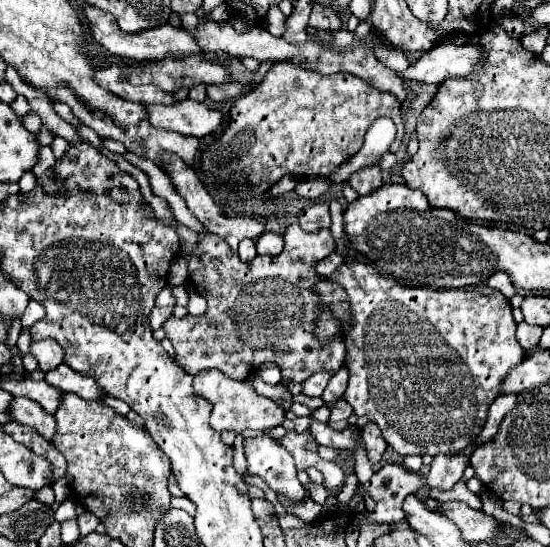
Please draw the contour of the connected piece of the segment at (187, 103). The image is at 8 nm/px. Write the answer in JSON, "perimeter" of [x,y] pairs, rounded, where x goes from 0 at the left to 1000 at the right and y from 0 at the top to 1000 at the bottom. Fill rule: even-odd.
{"perimeter":[[[333,183],[311,194],[267,194],[267,208],[282,234],[315,238],[355,252],[395,241],[409,216],[398,201],[387,201],[376,190],[362,190],[355,183]]]}

